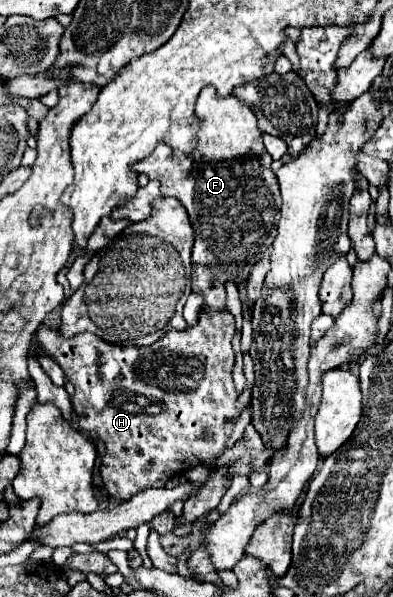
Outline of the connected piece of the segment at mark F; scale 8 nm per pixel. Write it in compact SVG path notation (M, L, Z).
M203 87L195 117L199 119L199 135L195 153L189 155L193 163L183 163L183 155L173 153L173 149L161 141L147 159L133 163L133 169L137 173L145 173L149 179L157 179L161 183L163 195L179 197L179 201L185 203L185 209L195 229L191 261L211 263L215 267L215 277L221 283L231 281L237 285L249 275L253 263L265 249L271 247L275 239L275 223L279 221L279 185L275 173L271 171L271 155L267 155L263 147L263 135L249 105L245 105L235 95L219 97L213 87Z

